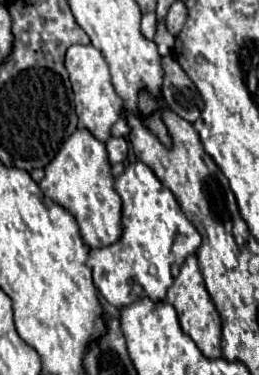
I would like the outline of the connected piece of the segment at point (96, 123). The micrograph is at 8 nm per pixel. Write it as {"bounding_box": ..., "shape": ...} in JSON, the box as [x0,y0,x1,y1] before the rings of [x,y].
{"bounding_box":[65,45,123,143],"shape":[[[73,45],[67,49],[65,65],[67,65],[73,93],[75,93],[75,111],[79,117],[79,127],[91,131],[91,135],[97,137],[101,143],[107,143],[107,139],[111,137],[111,127],[121,117],[123,101],[111,85],[109,67],[101,51],[95,49],[93,45]]]}

